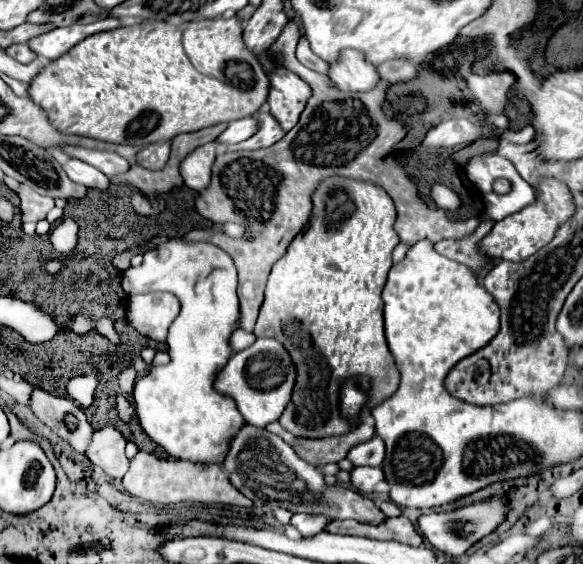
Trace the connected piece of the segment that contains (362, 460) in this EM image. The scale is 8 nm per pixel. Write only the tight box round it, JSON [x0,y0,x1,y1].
[347,437,385,467]

